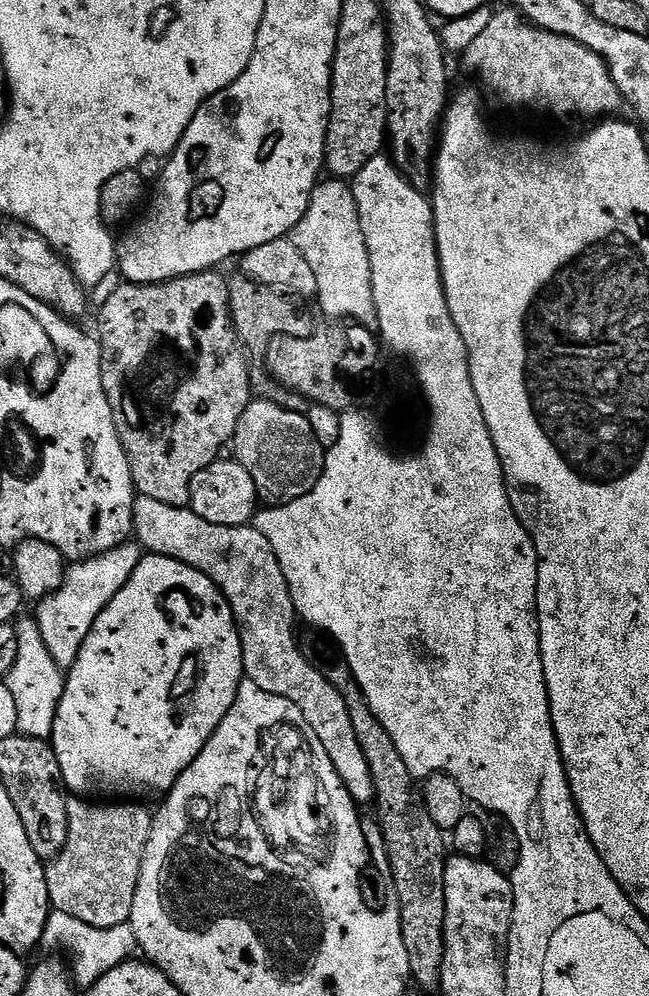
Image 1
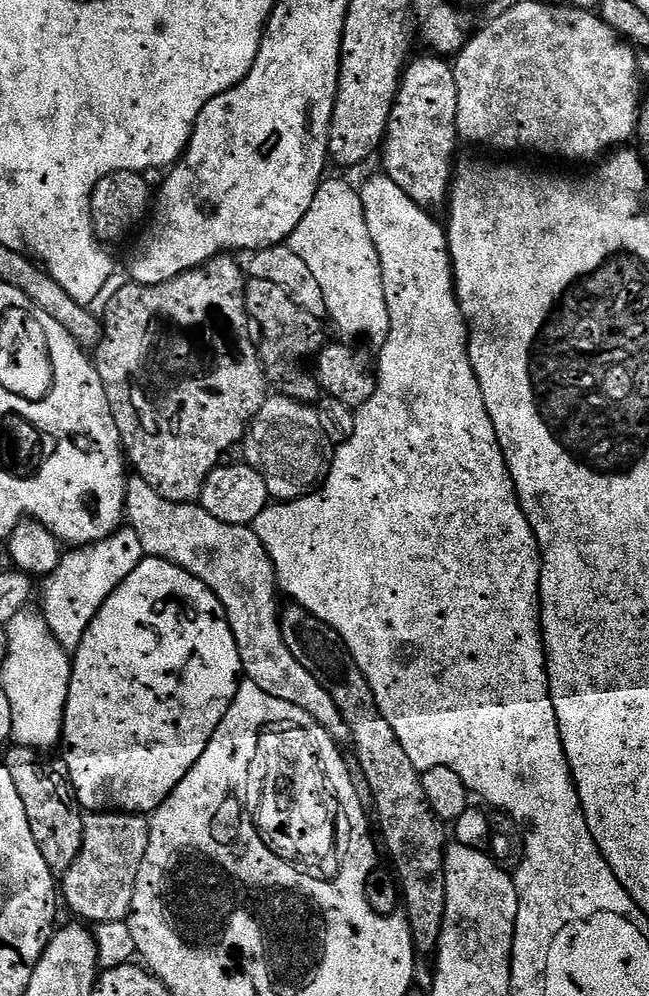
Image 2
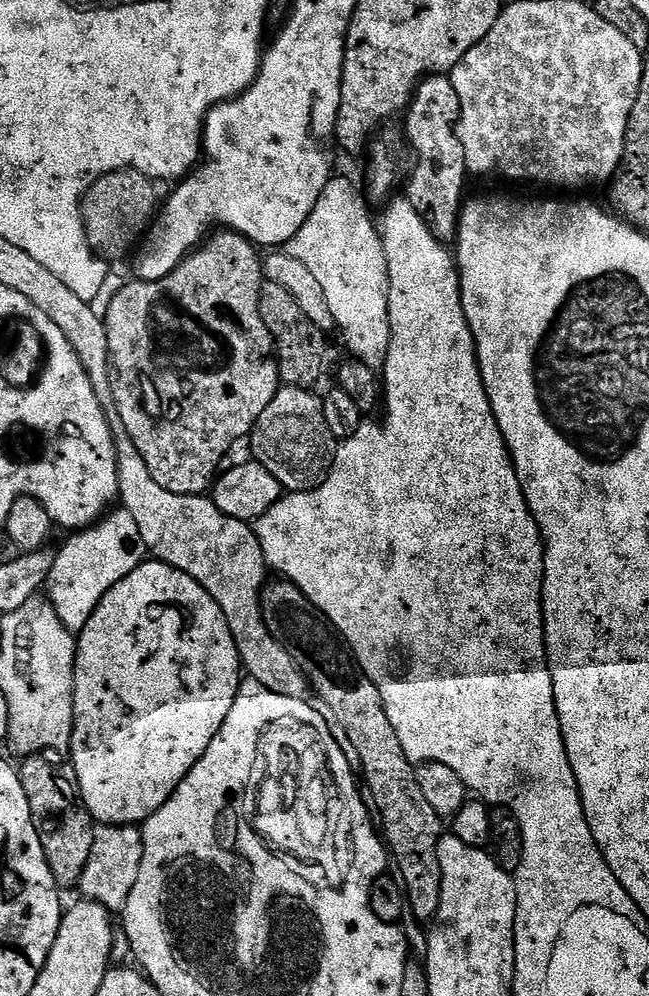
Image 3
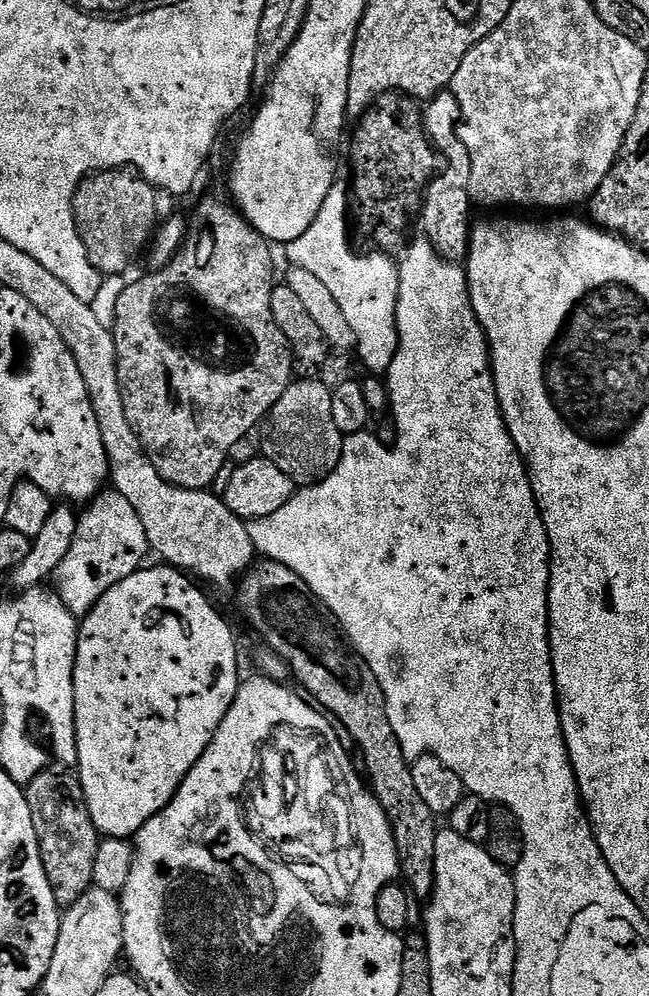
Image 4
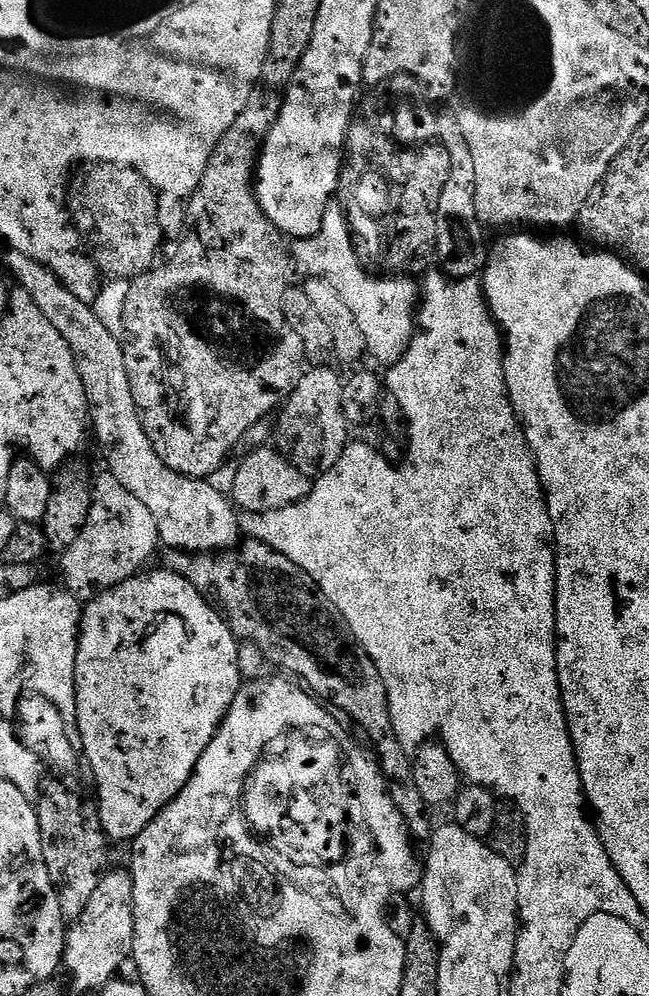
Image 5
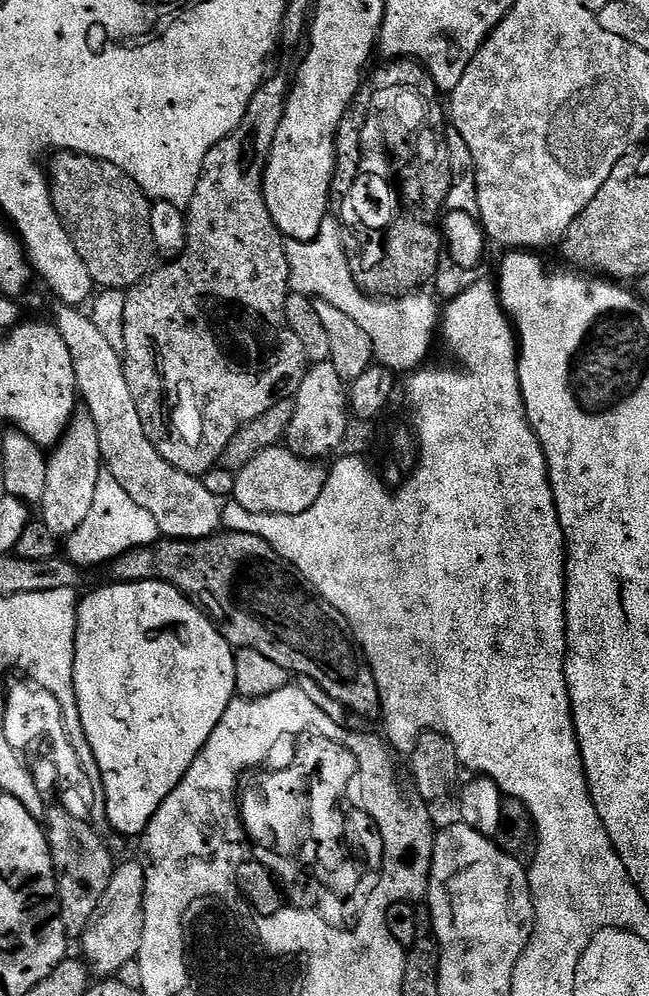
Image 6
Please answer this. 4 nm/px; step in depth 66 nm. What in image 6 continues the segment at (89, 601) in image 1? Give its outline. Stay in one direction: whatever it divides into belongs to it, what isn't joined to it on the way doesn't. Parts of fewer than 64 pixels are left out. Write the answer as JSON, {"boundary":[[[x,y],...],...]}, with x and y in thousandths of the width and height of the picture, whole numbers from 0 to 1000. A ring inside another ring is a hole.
{"boundary":[[[160,472],[151,480],[151,492],[145,492],[145,508],[139,508],[139,517],[111,538],[103,539],[102,558],[123,572],[148,570],[153,566],[166,568],[200,552],[230,549],[247,541],[237,516],[231,516],[231,512],[219,512],[219,508],[213,508],[213,504],[206,504],[206,500],[200,500],[200,496],[194,496],[179,481]]]}

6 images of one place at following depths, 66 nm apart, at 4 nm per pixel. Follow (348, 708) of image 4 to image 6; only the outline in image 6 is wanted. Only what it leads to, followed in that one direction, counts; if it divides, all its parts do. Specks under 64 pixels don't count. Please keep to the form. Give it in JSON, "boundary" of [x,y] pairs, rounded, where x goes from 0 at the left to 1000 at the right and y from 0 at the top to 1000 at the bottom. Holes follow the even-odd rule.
{"boundary":[[[341,532],[331,538],[319,538],[310,542],[260,542],[225,549],[200,552],[193,558],[183,558],[171,567],[171,581],[186,586],[200,584],[225,584],[227,582],[248,582],[268,588],[282,598],[305,610],[313,610],[327,620],[327,626],[339,632],[344,639],[359,652],[384,651],[398,653],[398,657],[416,661],[416,665],[428,665],[447,677],[456,675],[462,679],[476,679],[487,683],[487,687],[512,703],[519,703],[530,711],[550,715],[555,719],[581,718],[586,715],[586,694],[582,685],[573,676],[542,638],[542,630],[502,600],[496,600],[482,592],[468,578],[444,565],[436,558],[430,558],[422,551],[404,540],[391,536],[373,536]]]}

